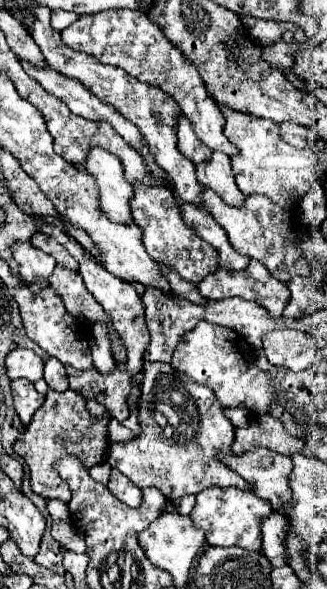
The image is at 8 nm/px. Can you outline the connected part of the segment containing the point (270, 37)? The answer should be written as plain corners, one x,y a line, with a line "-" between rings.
242,18
242,24
248,26
248,34
252,38
256,38
256,44
260,44
260,46
270,46
270,44
278,42
286,29
295,34
297,42
303,43
307,40
304,32
291,22
276,24
276,22
262,22
262,20
256,20
256,18

